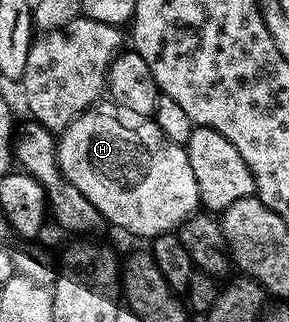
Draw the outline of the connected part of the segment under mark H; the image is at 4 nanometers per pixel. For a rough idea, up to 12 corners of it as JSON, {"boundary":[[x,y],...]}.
{"boundary":[[107,104],[59,134],[62,175],[147,239],[201,208],[187,148]]}

